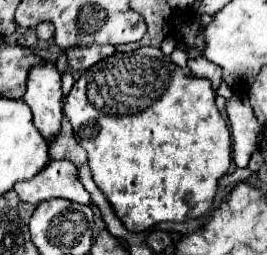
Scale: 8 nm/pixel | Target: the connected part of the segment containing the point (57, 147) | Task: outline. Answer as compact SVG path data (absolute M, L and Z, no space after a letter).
M66 117L62 119L60 135L50 143L50 161L56 161L56 159L66 159L66 161L74 163L76 169L80 169L82 165L88 163L86 149L76 143L76 139L72 135L72 125L66 121Z

